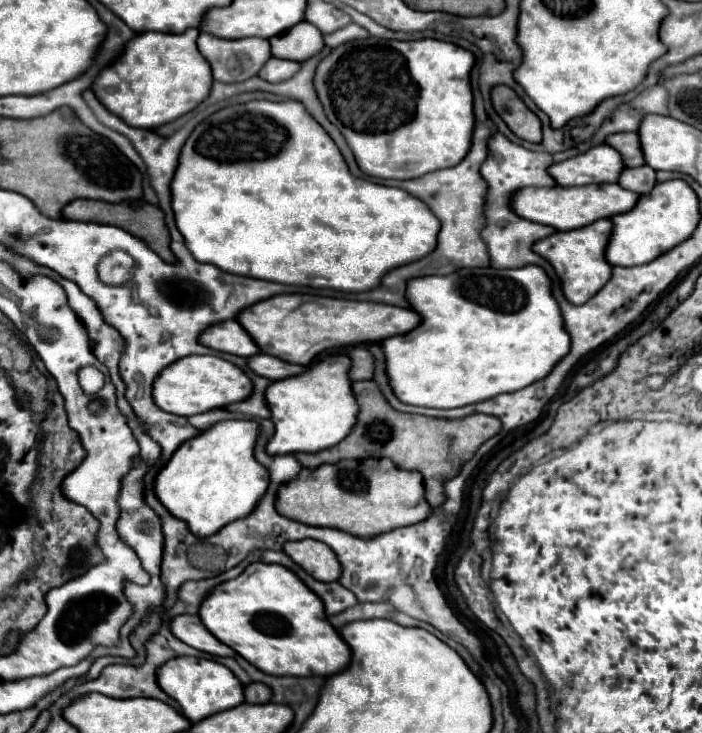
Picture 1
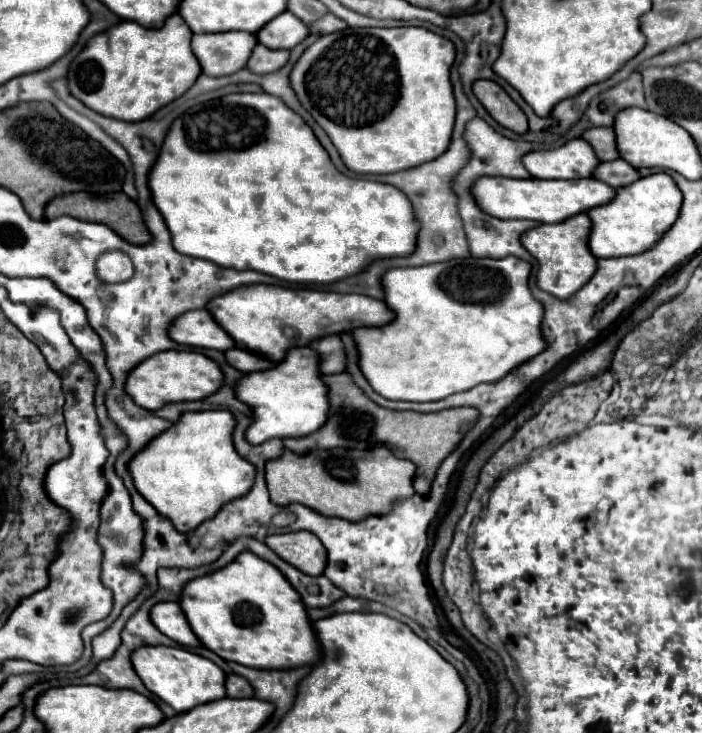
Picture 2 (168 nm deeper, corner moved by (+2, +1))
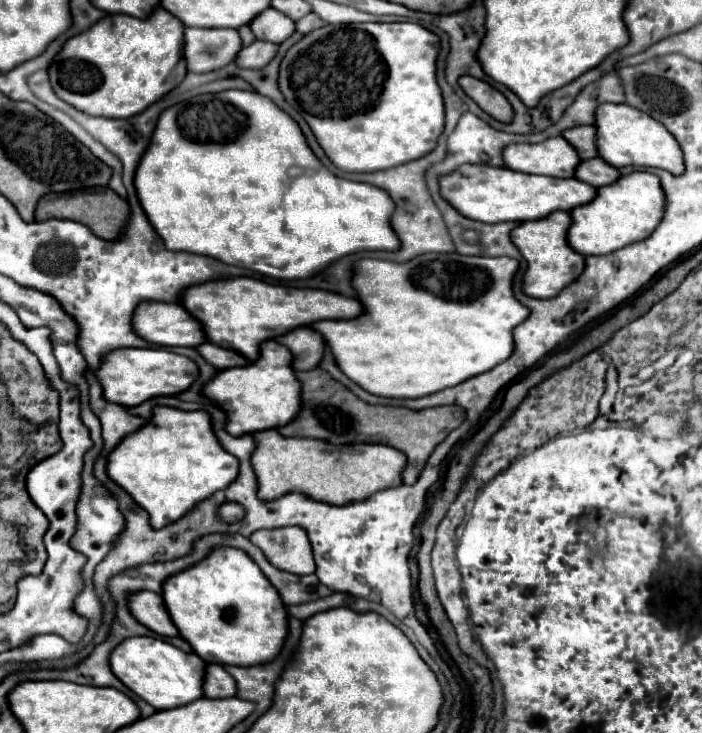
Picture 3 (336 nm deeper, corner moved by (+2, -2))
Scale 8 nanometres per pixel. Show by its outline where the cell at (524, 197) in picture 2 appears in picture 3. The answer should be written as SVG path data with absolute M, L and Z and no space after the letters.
M462 164L448 176L440 176L440 196L448 198L448 204L452 204L452 208L456 208L464 218L496 224L506 218L524 222L546 218L556 210L568 212L576 206L588 204L596 196L596 188L576 178L560 180L522 174L510 168L492 168L486 164Z

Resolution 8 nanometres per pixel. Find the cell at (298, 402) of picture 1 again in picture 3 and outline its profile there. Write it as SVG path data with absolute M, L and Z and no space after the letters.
M266 340L260 346L260 360L240 368L218 370L206 382L202 394L224 408L226 432L232 436L284 426L292 422L292 418L296 418L296 410L300 410L300 384L294 376L292 354L276 340Z

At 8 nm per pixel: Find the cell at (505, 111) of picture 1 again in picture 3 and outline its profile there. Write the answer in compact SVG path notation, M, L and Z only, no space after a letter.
M462 76L458 80L458 84L462 86L462 90L486 112L490 114L492 118L500 120L500 122L510 122L514 112L512 112L512 106L508 104L508 100L496 90L492 88L490 84L486 82L480 82L478 78L472 78L472 76Z

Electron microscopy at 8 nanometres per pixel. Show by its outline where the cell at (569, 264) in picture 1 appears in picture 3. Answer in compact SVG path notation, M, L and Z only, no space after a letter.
M554 212L548 220L536 222L522 222L510 234L514 246L524 256L528 268L522 276L522 292L532 298L554 298L560 294L562 288L572 284L580 272L584 270L584 256L574 252L566 242L566 232L570 228L570 214L568 212Z

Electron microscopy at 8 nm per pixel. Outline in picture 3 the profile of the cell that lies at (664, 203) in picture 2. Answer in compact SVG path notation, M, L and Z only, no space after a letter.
M630 172L630 174L620 176L620 180L616 184L598 188L596 198L592 202L582 204L580 208L574 208L570 212L572 224L568 228L568 244L572 250L576 250L582 256L610 254L632 242L640 242L640 240L648 238L652 234L652 230L658 226L662 214L664 214L664 190L660 186L660 178L650 172Z

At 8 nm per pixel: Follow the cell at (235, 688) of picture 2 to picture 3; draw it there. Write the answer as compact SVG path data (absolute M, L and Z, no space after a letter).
M206 664L204 672L204 696L206 698L230 698L236 696L236 682L220 664Z

